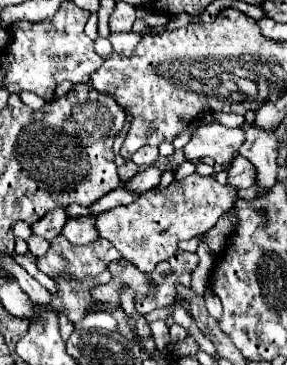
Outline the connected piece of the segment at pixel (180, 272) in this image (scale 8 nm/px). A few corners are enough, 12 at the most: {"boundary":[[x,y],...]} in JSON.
{"boundary":[[178,250],[154,268],[154,298],[138,298],[148,314],[174,302],[176,284],[190,286],[198,256]]}

